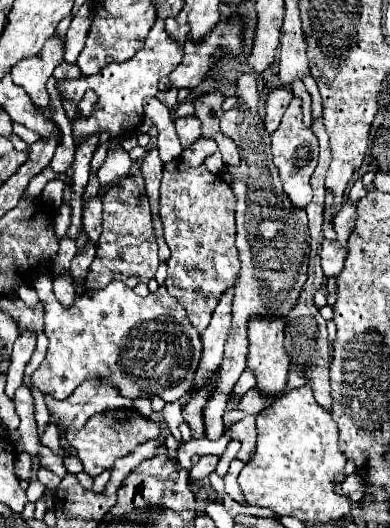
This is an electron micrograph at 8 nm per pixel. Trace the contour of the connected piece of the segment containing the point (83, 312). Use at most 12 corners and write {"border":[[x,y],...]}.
{"border":[[166,286],[56,300],[30,380],[64,400],[84,380],[130,400],[192,388],[200,334]]}

